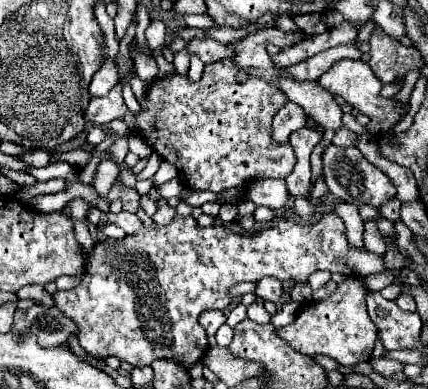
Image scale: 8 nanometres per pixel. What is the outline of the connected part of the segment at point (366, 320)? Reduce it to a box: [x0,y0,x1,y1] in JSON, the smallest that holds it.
[276,276,378,366]

